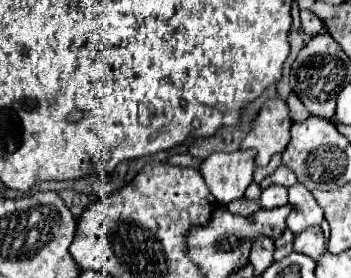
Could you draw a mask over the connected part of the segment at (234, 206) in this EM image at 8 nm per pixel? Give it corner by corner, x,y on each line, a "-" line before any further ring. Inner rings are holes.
240,197
236,201
232,201
228,205
228,211
230,213
236,213
236,215
248,215
248,213
254,213
258,209
258,203
256,201
248,201
246,197

